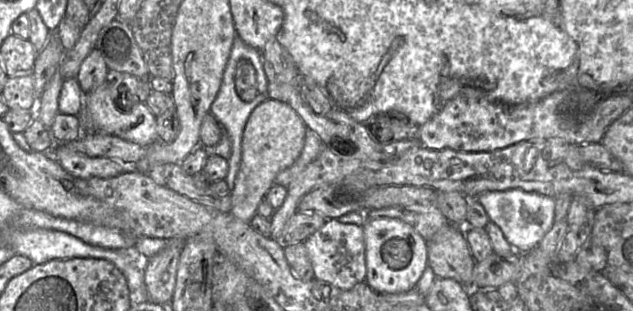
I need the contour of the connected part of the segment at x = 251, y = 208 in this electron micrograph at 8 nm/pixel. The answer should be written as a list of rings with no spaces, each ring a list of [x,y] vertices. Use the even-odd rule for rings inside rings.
[[[268,98],[250,114],[242,139],[242,159],[231,191],[230,213],[245,223],[257,214],[259,203],[275,184],[279,172],[290,167],[299,157],[307,127],[288,104]]]

